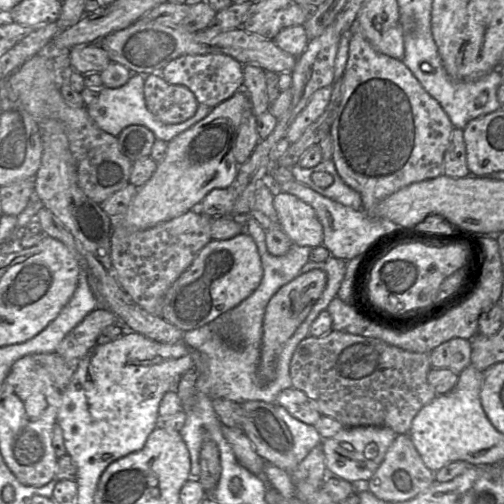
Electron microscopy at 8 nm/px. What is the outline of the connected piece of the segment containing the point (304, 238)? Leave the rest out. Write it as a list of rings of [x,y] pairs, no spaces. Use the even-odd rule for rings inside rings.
[[[276,190],[273,195],[279,226],[291,242],[311,248],[322,245],[323,227],[315,210],[295,195]]]

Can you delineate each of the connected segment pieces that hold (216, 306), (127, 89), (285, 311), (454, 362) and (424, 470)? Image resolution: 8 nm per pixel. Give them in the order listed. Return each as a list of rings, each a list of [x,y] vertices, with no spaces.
[[[242,232],[227,240],[212,239],[167,290],[162,318],[183,332],[202,327],[250,296],[262,277],[258,249],[248,233]]]
[[[132,74],[127,83],[121,87],[115,89],[101,87],[98,89],[99,94],[97,99],[85,108],[95,124],[101,130],[113,136],[117,136],[127,126],[134,124],[143,125],[153,132],[156,139],[160,139],[168,143],[178,134],[202,120],[211,111],[212,108],[199,104],[196,113],[184,122],[178,124],[166,124],[161,122],[146,108],[143,92],[145,76],[146,75]]]
[[[320,269],[300,274],[283,285],[269,300],[263,319],[263,334],[260,361],[256,371],[257,384],[266,386],[276,377],[278,356],[299,325],[305,320],[313,305],[319,299],[327,283],[327,275]]]
[[[453,338],[440,344],[429,353],[432,368],[446,368],[460,374],[471,365],[471,341]]]
[[[408,434],[397,435],[373,476],[366,482],[366,489],[386,502],[405,502],[429,488],[435,472],[423,463]]]

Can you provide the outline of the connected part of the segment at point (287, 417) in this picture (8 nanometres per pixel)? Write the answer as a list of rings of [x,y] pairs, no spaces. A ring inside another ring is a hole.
[[[276,405],[276,411],[289,429],[295,458],[301,463],[313,448],[322,443],[323,439],[314,426],[294,418],[283,406]]]

